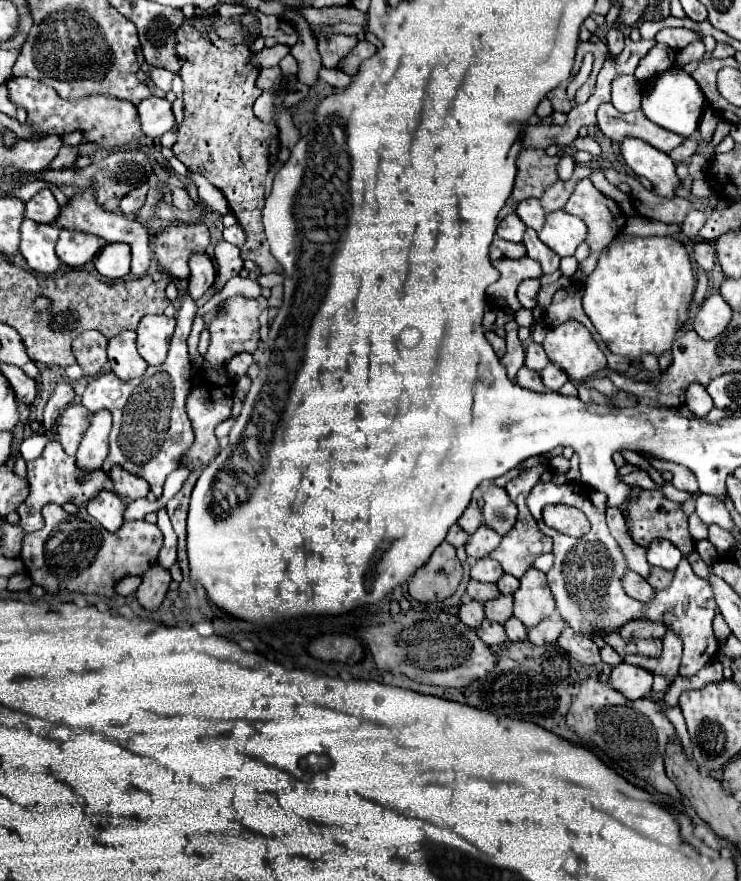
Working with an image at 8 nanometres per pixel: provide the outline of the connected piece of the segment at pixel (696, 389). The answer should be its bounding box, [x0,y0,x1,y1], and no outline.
[685,383,713,417]

